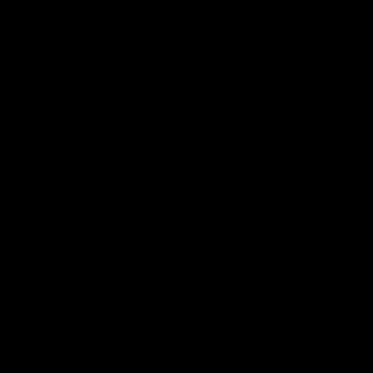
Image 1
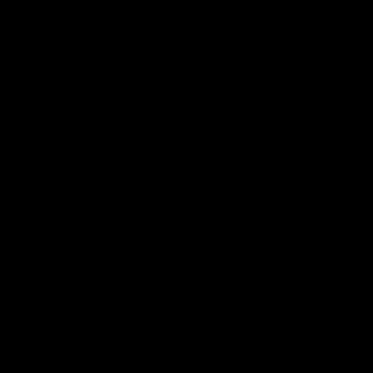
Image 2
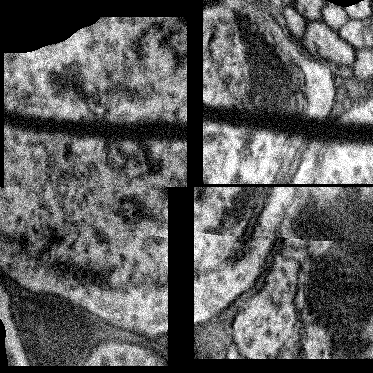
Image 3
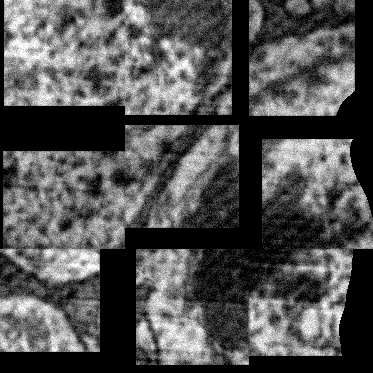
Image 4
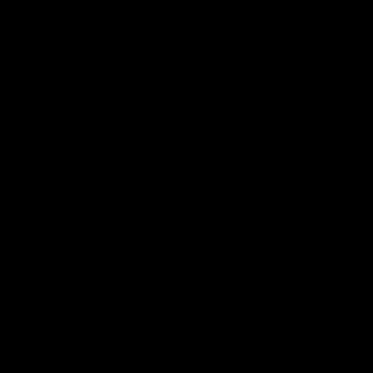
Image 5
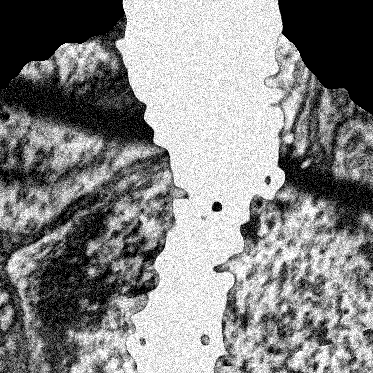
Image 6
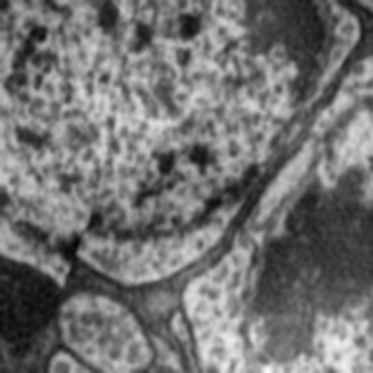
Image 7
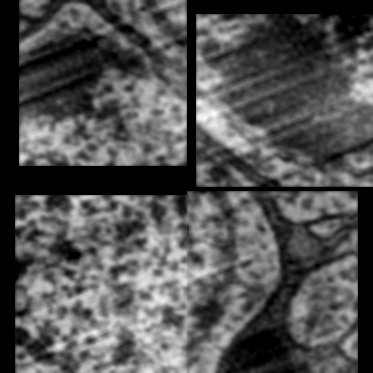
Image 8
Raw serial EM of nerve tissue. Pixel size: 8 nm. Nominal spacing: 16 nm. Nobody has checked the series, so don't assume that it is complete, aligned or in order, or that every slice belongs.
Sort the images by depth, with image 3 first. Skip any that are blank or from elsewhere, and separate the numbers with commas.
3, 6, 7, 8, 4

